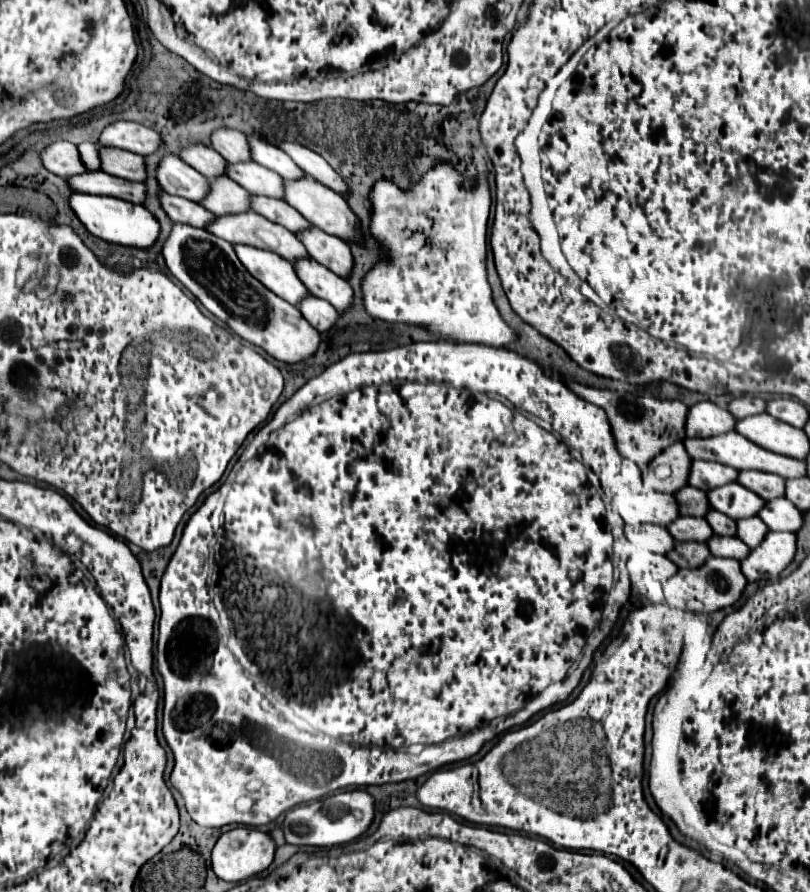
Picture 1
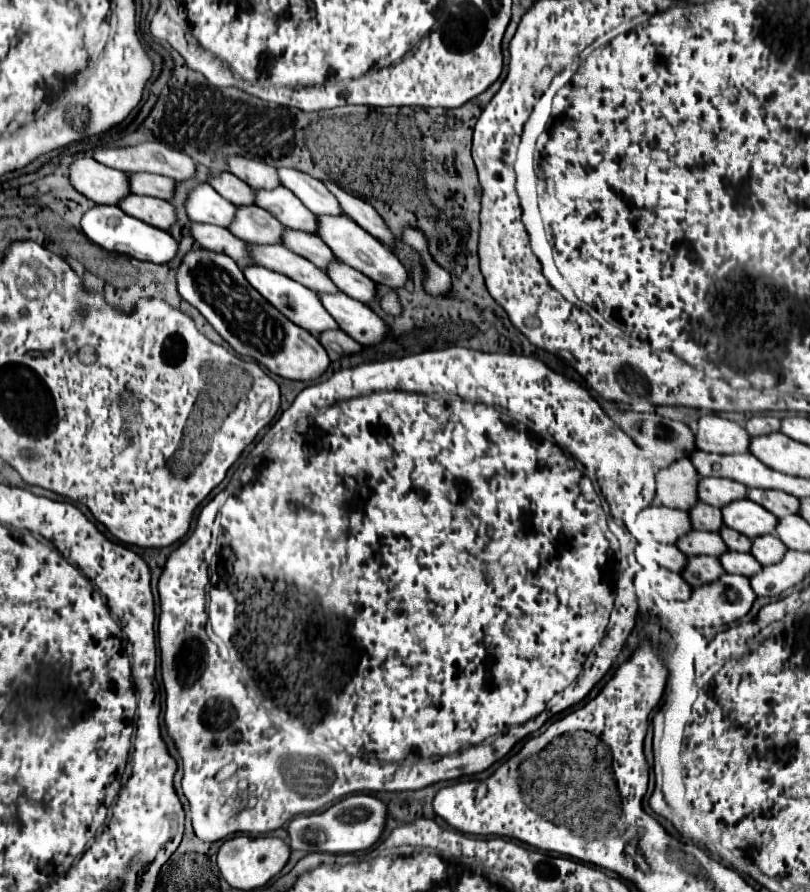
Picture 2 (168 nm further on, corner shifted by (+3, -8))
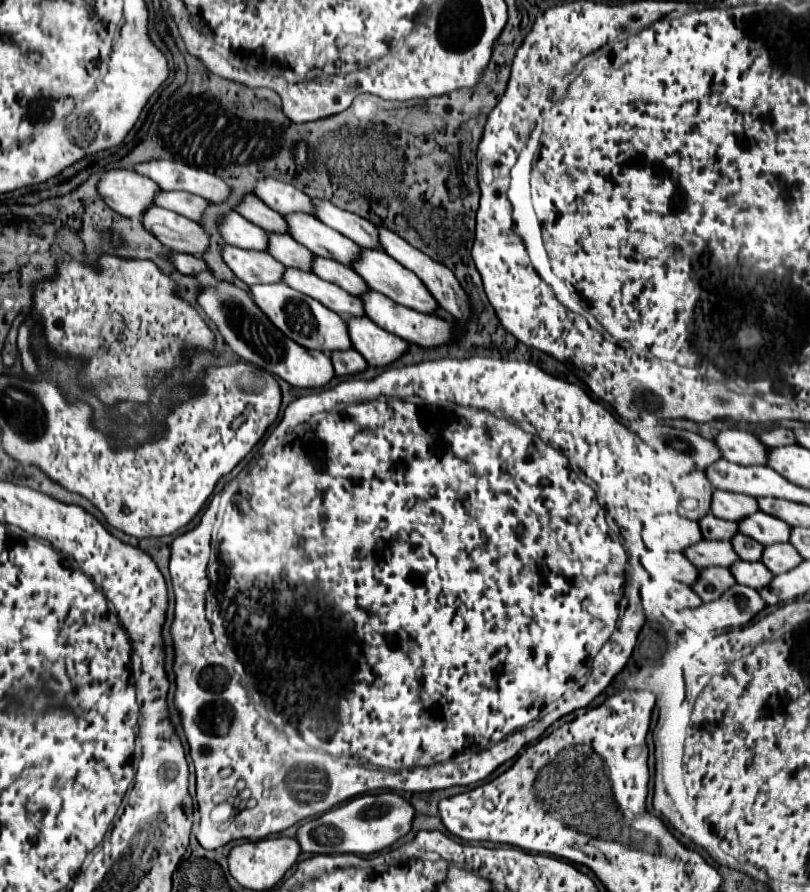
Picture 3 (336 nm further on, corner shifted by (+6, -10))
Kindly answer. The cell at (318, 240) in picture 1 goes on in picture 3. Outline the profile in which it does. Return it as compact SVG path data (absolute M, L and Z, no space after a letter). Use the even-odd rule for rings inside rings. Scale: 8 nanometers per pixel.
M368 291L362 297L362 303L364 303L366 315L378 327L398 335L400 339L404 339L412 345L424 345L424 349L428 349L428 345L444 345L444 341L452 341L452 325L448 325L448 321L440 321L440 317L436 317L436 315L424 315L424 313L418 313L418 311L408 309L404 305L398 305L378 291Z

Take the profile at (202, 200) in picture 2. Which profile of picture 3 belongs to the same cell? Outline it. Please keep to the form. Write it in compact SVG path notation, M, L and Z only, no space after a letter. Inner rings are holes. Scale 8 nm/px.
M228 213L222 217L222 237L240 249L256 249L266 251L268 249L268 233L248 219L244 219L240 213Z

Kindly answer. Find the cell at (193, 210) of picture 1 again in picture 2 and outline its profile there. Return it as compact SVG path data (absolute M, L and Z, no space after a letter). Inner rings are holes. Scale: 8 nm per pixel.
M191 223L191 235L193 239L211 251L221 251L231 255L237 263L253 263L247 257L247 243L237 239L229 229L225 227L211 227L207 223Z

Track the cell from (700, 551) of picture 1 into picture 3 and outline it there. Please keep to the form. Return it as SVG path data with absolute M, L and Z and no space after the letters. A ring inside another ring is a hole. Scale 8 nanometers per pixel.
M710 567L710 569L700 571L700 577L692 589L700 595L700 599L704 603L708 603L708 601L714 601L716 597L720 597L724 591L728 591L734 583L736 583L736 579L732 577L730 569Z

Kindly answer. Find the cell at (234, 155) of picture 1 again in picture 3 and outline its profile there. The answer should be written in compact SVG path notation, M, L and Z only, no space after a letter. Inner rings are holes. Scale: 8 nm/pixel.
M262 179L256 183L256 195L280 215L308 213L316 217L316 207L312 205L312 199L294 185L276 179Z

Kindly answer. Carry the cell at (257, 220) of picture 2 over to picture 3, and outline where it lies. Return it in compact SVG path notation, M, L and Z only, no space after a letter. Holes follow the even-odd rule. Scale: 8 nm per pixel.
M270 233L268 253L286 267L294 267L294 269L300 267L300 269L312 271L312 257L314 255L308 249L304 249L304 245L294 241L290 235Z

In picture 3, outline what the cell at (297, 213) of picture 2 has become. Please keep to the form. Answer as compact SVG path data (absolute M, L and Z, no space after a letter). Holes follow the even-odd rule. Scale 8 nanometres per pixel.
M294 213L284 219L290 225L290 235L298 243L308 247L314 255L336 259L348 267L352 267L352 261L356 261L356 257L360 257L360 247L354 241L330 229L320 219L304 213Z

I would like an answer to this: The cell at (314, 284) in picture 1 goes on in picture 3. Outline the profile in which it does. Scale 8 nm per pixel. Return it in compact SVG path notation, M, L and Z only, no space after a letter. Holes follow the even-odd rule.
M352 317L348 321L348 331L354 349L372 367L386 367L404 355L408 343L384 329L380 329L368 317Z

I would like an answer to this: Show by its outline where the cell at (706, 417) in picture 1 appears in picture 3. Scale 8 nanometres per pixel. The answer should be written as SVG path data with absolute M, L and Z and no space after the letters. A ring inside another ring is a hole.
M726 429L716 437L716 443L724 455L724 459L738 465L766 465L768 449L766 445L752 433Z

